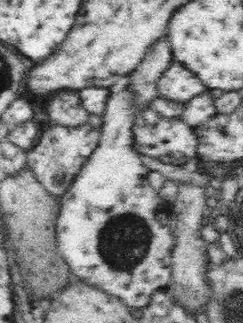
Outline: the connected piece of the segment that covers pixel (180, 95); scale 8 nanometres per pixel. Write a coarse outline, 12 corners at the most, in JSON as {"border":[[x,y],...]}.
{"border":[[174,60],[157,82],[159,96],[186,103],[207,89]]}

